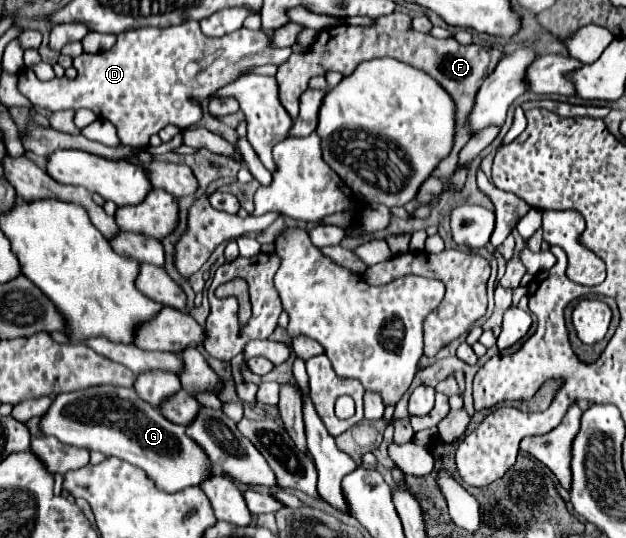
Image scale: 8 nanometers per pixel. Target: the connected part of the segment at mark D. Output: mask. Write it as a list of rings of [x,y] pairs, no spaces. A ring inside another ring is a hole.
[[[187,20],[171,28],[135,28],[135,30],[121,32],[117,36],[117,44],[111,50],[101,52],[101,54],[81,54],[73,58],[73,66],[77,68],[77,76],[73,80],[63,76],[63,78],[53,78],[49,82],[43,82],[35,76],[31,68],[25,68],[19,72],[17,88],[33,106],[39,106],[51,112],[89,108],[99,118],[109,120],[117,128],[117,136],[123,144],[147,146],[149,138],[157,134],[161,128],[165,128],[167,124],[187,128],[199,122],[203,118],[203,100],[207,100],[215,90],[239,78],[241,72],[249,66],[273,64],[275,58],[279,58],[281,54],[283,54],[281,62],[285,62],[289,56],[287,50],[289,48],[277,54],[273,48],[269,48],[265,32],[261,30],[251,32],[247,28],[239,28],[227,36],[209,38],[199,30],[199,22]]]

